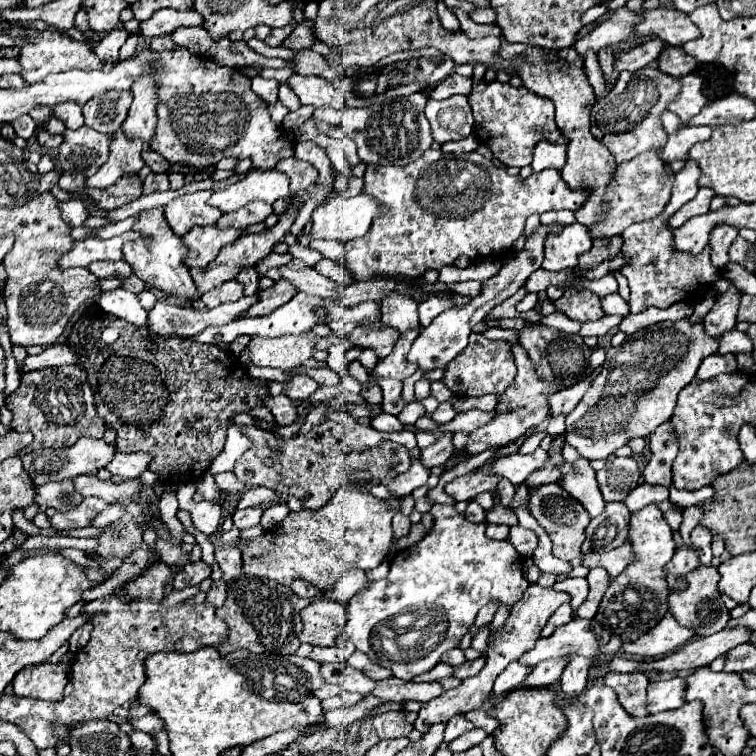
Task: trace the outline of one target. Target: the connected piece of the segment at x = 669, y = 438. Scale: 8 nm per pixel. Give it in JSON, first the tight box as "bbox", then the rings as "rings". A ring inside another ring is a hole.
{"bbox":[643,422,677,488],"rings":[[[669,422],[657,428],[653,436],[649,436],[649,450],[651,450],[651,458],[643,470],[645,482],[671,488],[671,462],[677,456],[677,440],[671,432]]]}

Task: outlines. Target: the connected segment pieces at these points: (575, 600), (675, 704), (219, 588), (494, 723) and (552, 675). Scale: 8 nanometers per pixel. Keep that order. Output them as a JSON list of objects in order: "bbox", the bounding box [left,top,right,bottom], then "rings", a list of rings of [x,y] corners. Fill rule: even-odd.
[{"bbox":[553,576,589,610],"rings":[[[567,576],[563,582],[555,582],[553,588],[571,594],[571,606],[573,606],[573,610],[577,610],[587,600],[587,594],[589,594],[587,578],[571,578],[571,576]]]},{"bbox":[647,678,685,714],"rings":[[[671,678],[671,680],[659,680],[651,682],[647,690],[647,708],[649,714],[663,712],[663,710],[675,710],[685,704],[685,678]]]},{"bbox":[207,580,227,608],"rings":[[[217,580],[213,582],[211,590],[207,592],[207,602],[209,604],[215,604],[215,608],[219,608],[227,598],[227,584],[223,580]]]},{"bbox":[465,708,499,734],"rings":[[[481,708],[481,710],[471,710],[471,712],[467,712],[465,716],[467,716],[467,720],[471,720],[477,728],[483,728],[487,734],[491,734],[491,732],[499,726],[499,720],[493,718],[485,708]]]},{"bbox":[521,658,565,688],"rings":[[[565,658],[541,662],[533,668],[533,672],[523,680],[521,686],[523,688],[549,688],[561,678],[563,666],[565,666]]]}]

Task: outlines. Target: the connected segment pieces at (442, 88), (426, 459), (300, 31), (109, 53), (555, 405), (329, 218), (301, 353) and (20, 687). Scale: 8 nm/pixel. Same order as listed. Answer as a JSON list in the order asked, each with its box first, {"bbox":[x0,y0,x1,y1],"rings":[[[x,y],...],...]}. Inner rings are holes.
[{"bbox":[431,74,473,100],"rings":[[[451,74],[441,84],[437,84],[433,88],[433,94],[431,96],[435,100],[445,100],[447,96],[453,96],[453,94],[469,96],[471,94],[471,84],[473,84],[471,78],[465,78],[465,76],[459,76],[459,74]]]},{"bbox":[421,434,453,468],"rings":[[[445,434],[445,436],[439,438],[433,446],[427,446],[427,448],[421,452],[421,464],[423,464],[425,468],[443,466],[451,454],[453,454],[451,434]]]},{"bbox":[283,20,315,50],"rings":[[[303,20],[301,24],[295,26],[295,30],[285,38],[283,46],[285,48],[293,48],[293,50],[303,50],[303,48],[311,48],[315,44],[313,32],[311,32],[311,22]]]},{"bbox":[95,28,127,62],"rings":[[[115,28],[107,36],[103,36],[103,40],[95,48],[95,52],[101,60],[111,60],[113,62],[113,60],[119,58],[119,48],[125,44],[125,40],[127,40],[127,30]]]},{"bbox":[547,378,591,416],"rings":[[[591,378],[587,380],[581,380],[577,382],[575,386],[569,386],[569,388],[563,388],[559,392],[553,392],[549,398],[547,398],[547,404],[549,404],[549,414],[551,416],[559,416],[559,414],[569,414],[583,398],[583,394],[587,392],[587,388],[591,386]]]},{"bbox":[311,194,381,242],"rings":[[[337,194],[315,208],[311,218],[311,234],[313,238],[349,242],[365,236],[379,212],[381,206],[369,194],[359,194],[353,198],[343,198]]]},{"bbox":[251,332,333,370],"rings":[[[311,332],[307,334],[287,334],[279,338],[251,338],[251,362],[255,366],[271,366],[289,370],[305,364],[313,358],[315,350],[327,350],[333,346],[333,338],[319,338]]]},{"bbox":[13,664,69,700],"rings":[[[35,664],[33,668],[23,668],[17,672],[13,678],[13,690],[17,696],[29,696],[29,698],[39,698],[39,700],[61,700],[63,698],[63,688],[69,682],[69,668],[65,664]]]}]

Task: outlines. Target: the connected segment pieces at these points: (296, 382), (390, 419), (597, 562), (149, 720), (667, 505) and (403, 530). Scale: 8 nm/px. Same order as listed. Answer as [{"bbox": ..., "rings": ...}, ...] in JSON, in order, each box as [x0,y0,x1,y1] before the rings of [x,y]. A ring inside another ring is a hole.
[{"bbox":[285,374,321,400],"rings":[[[295,374],[285,388],[285,394],[293,400],[301,400],[301,398],[311,398],[313,392],[319,388],[321,384],[317,384],[313,378],[309,378],[307,374]]]},{"bbox":[371,412,403,432],"rings":[[[379,412],[379,414],[371,416],[371,428],[383,430],[383,432],[399,432],[399,430],[403,430],[403,424],[395,416]]]},{"bbox":[583,540,635,576],"rings":[[[625,540],[619,548],[613,548],[613,550],[607,550],[607,552],[593,552],[589,556],[585,556],[583,564],[589,566],[589,568],[595,568],[595,566],[603,566],[609,576],[619,576],[625,566],[629,566],[631,562],[635,560],[635,554],[633,554],[633,544],[629,540]]]},{"bbox":[129,714,165,732],"rings":[[[155,714],[133,718],[133,720],[129,720],[129,724],[141,732],[165,732],[165,724]]]},{"bbox":[657,500,683,530],"rings":[[[665,500],[665,502],[659,502],[657,506],[661,508],[661,512],[663,512],[663,516],[667,518],[669,526],[671,526],[673,530],[679,530],[679,526],[681,526],[681,520],[683,520],[683,516],[681,516],[681,508],[677,508],[675,504],[671,504],[669,500]]]},{"bbox":[393,512,411,538],"rings":[[[397,512],[397,514],[393,516],[393,534],[395,534],[397,538],[401,538],[401,536],[409,534],[409,528],[411,528],[411,520],[409,520],[405,514]]]}]

